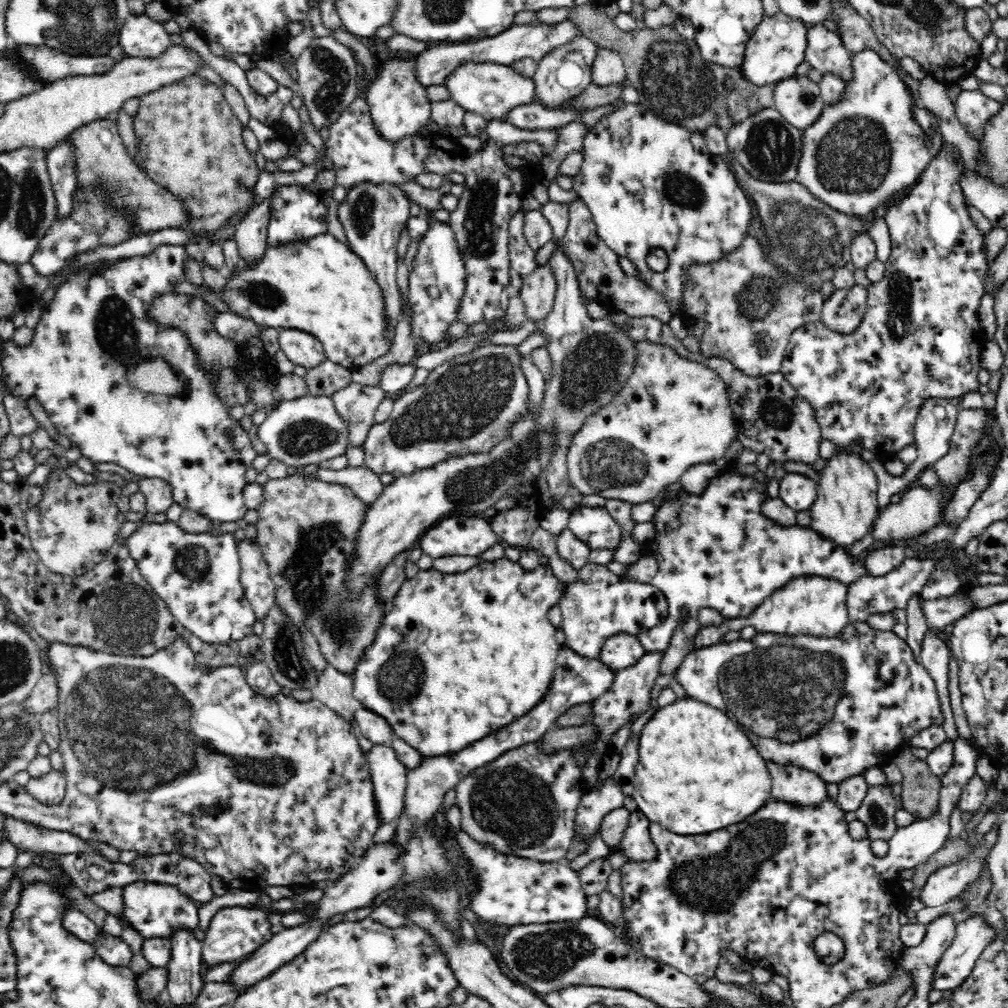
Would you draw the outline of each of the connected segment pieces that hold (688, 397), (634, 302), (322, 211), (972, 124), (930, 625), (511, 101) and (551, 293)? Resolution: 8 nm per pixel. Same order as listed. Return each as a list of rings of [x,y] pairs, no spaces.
[[[637,341],[636,346],[636,366],[632,372],[632,376],[626,380],[625,385],[617,390],[616,396],[604,406],[600,412],[596,412],[585,418],[584,425],[581,426],[578,433],[573,438],[573,444],[566,451],[567,453],[567,475],[571,481],[571,485],[581,492],[582,495],[599,494],[606,499],[618,499],[634,504],[642,504],[642,502],[652,502],[654,498],[662,490],[666,489],[670,484],[676,484],[682,478],[682,474],[698,464],[713,464],[724,454],[728,452],[730,444],[734,442],[737,432],[735,432],[735,422],[731,412],[730,401],[727,400],[727,392],[723,380],[719,378],[718,373],[706,365],[692,360],[685,359],[678,355],[674,348],[656,343],[652,341]]]
[[[578,198],[569,207],[569,223],[560,243],[567,260],[574,265],[581,295],[595,300],[596,304],[603,304],[608,312],[625,313],[629,317],[655,317],[668,323],[673,318],[668,302],[637,276],[624,274],[616,253],[598,236],[588,205]]]
[[[292,184],[276,189],[267,198],[271,208],[267,228],[267,247],[283,245],[290,242],[306,242],[318,234],[328,233],[328,208],[322,203],[320,193],[308,186]]]
[[[981,90],[962,91],[954,105],[954,116],[960,123],[960,126],[964,127],[970,138],[979,137],[982,126],[992,116],[998,115],[1003,105],[985,96]]]
[[[963,592],[949,598],[936,600],[922,598],[921,602],[924,607],[922,616],[927,631],[936,636],[940,636],[944,631],[949,631],[959,618],[975,609],[969,606],[968,597]]]
[[[466,63],[458,66],[446,78],[445,85],[452,93],[452,100],[466,111],[480,114],[487,121],[507,121],[508,116],[518,106],[529,106],[535,102],[535,81],[521,76],[512,66],[497,63]]]
[[[538,266],[523,278],[518,291],[528,321],[542,322],[553,310],[557,281],[549,266]]]

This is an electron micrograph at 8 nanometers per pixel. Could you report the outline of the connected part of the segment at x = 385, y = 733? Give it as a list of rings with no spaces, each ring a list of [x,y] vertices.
[[[364,707],[353,712],[351,721],[354,728],[373,745],[388,745],[394,738],[390,725],[381,716]]]

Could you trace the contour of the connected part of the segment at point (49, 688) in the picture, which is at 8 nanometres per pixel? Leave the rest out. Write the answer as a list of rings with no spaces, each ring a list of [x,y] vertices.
[[[50,671],[40,678],[35,689],[21,702],[21,705],[23,710],[32,716],[41,715],[50,708],[57,715],[57,686],[53,672]]]

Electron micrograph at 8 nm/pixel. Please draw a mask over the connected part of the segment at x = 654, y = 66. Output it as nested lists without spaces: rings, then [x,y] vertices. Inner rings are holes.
[[[592,5],[572,7],[568,19],[574,21],[575,26],[580,29],[580,33],[593,40],[598,48],[612,50],[619,54],[626,70],[627,83],[638,90],[640,106],[662,120],[701,132],[710,125],[719,126],[721,129],[723,126],[733,127],[738,121],[744,120],[764,108],[774,107],[776,83],[756,87],[744,79],[742,71],[705,61],[694,40],[680,37],[674,24],[658,26],[658,29],[642,26],[634,31],[622,33],[616,29],[612,18],[602,8]]]

